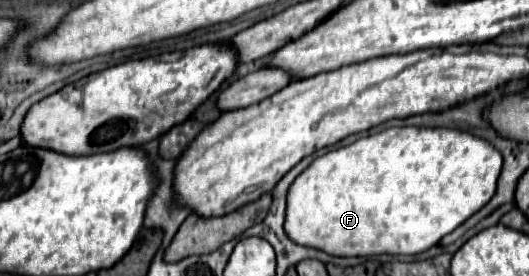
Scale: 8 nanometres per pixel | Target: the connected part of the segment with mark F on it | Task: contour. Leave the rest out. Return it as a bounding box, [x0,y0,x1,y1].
[285,127,503,257]

